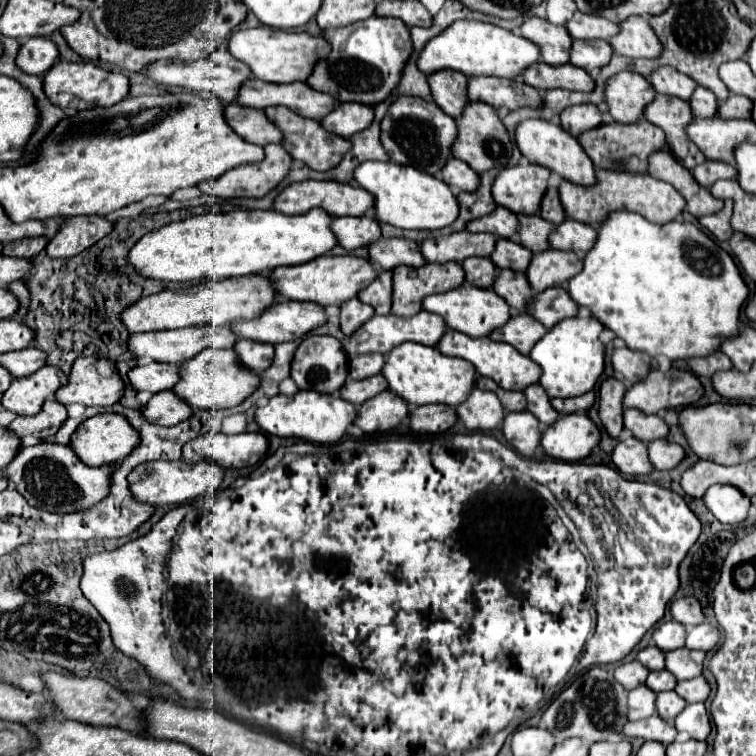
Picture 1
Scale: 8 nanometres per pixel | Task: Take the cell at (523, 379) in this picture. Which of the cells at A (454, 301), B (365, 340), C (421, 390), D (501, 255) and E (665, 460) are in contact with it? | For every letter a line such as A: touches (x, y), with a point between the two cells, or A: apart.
A: touches (467, 334)
B: touches (441, 336)
C: touches (458, 356)
D: apart
E: apart

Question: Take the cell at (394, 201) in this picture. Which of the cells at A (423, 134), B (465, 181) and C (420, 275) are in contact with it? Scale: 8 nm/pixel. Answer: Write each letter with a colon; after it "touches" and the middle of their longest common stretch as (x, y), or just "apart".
A: touches (414, 167)
B: touches (447, 184)
C: apart

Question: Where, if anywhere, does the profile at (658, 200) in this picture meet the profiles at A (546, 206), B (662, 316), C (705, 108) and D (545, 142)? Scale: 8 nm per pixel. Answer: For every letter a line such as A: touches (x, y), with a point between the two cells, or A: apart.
A: touches (560, 200)
B: touches (639, 214)
C: apart
D: touches (582, 184)

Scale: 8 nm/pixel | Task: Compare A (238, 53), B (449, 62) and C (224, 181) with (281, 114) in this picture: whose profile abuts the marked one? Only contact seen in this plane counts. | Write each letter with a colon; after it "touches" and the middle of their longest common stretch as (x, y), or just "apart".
A: apart
B: apart
C: touches (286, 152)

